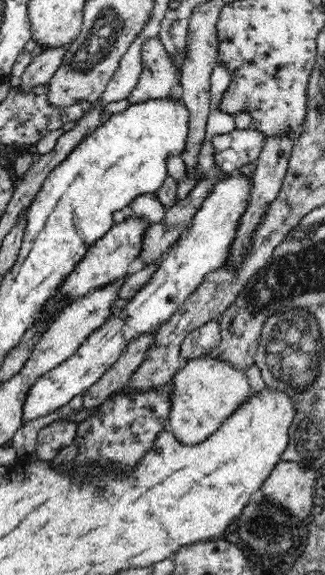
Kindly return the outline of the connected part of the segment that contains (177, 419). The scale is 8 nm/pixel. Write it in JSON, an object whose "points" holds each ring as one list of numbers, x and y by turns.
{"points":[[214,353,205,354,205,356,193,358,193,360,184,360,184,366,179,368,171,381,173,394,171,396,171,410,169,410,169,429,181,444,193,445,207,440,253,394,245,371,237,370,228,362,219,360]]}

